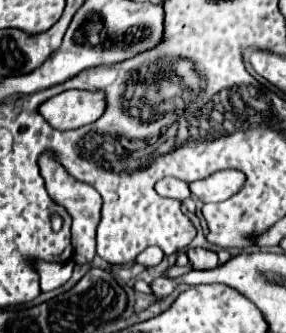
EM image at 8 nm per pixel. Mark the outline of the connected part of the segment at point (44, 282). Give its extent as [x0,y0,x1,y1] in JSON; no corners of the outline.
[37,262,75,292]

